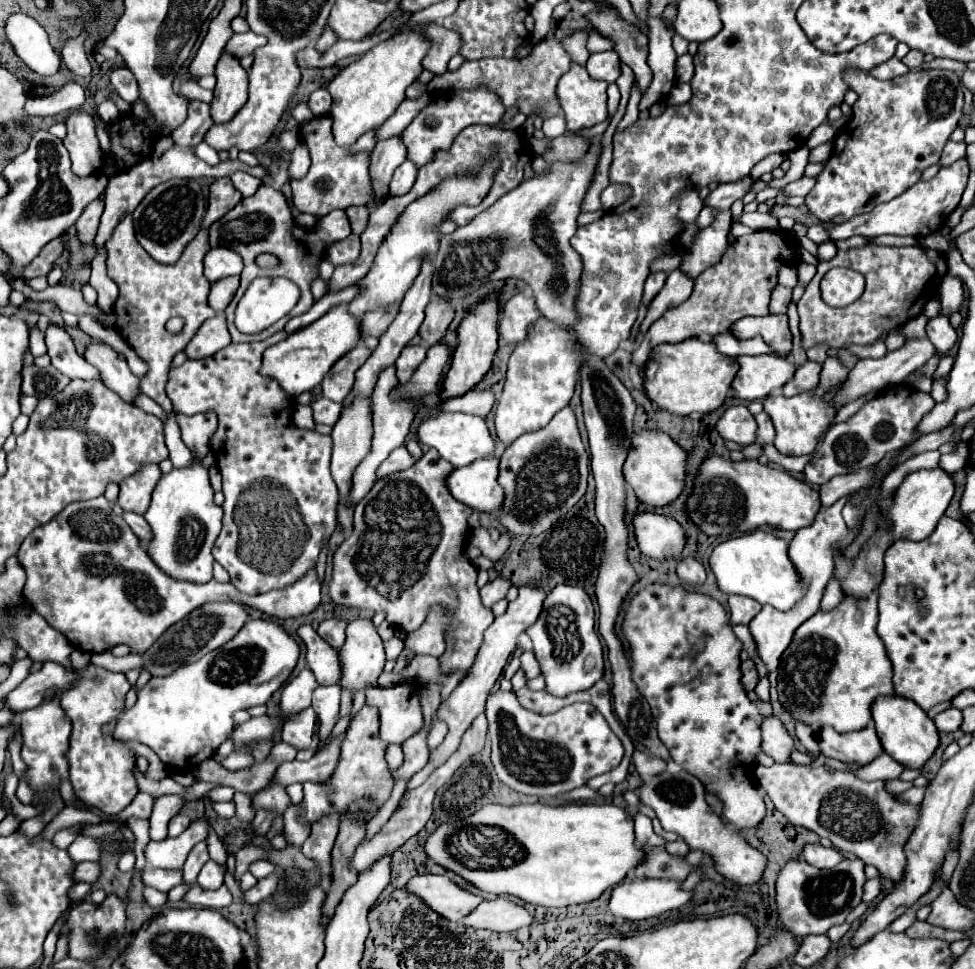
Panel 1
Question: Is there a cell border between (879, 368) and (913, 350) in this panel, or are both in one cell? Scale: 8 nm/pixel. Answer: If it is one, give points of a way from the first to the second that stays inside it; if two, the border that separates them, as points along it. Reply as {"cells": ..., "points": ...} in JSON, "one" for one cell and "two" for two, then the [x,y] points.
{"cells":"one","points":[[896,361]]}

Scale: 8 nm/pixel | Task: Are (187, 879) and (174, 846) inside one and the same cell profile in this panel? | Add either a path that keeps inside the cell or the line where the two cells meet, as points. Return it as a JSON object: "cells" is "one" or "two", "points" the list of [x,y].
{"cells":"two","points":[[182,870],[184,863],[186,862],[188,855],[190,854],[190,851],[192,851],[192,849],[198,843],[206,842]]}

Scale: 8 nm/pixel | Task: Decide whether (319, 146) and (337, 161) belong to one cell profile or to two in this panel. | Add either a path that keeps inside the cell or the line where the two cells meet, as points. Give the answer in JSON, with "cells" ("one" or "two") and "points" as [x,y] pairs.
{"cells":"one","points":[[335,157]]}

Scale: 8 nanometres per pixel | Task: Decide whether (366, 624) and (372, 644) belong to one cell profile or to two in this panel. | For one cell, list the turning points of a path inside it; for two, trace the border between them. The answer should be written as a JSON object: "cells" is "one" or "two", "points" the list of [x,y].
{"cells":"one","points":[[366,634]]}

